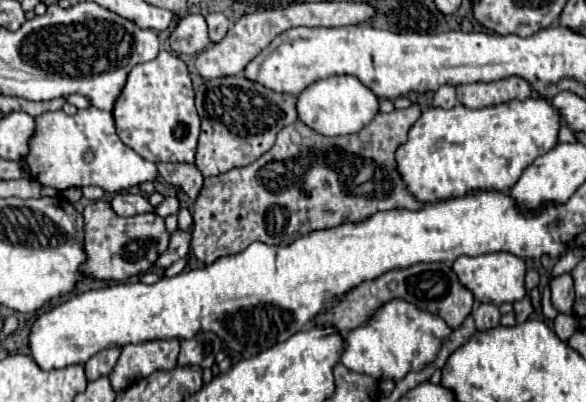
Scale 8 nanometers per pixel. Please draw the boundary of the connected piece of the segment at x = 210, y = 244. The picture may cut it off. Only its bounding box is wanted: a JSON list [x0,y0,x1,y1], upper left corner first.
[191,102,425,264]

